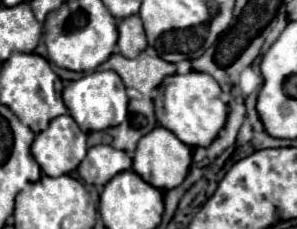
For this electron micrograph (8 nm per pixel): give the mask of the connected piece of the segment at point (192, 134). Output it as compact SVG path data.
M192 70L184 76L174 74L174 76L164 78L164 82L158 90L158 96L154 100L158 106L158 110L156 110L158 122L192 148L210 146L227 119L228 110L220 98L218 82L212 76L196 72L196 70Z

